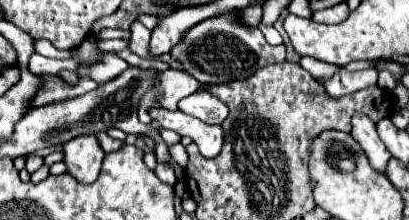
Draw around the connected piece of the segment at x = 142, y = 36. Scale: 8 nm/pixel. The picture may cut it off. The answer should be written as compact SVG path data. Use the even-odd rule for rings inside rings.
M141 22L131 24L131 38L129 38L129 50L141 58L149 60L167 60L167 56L153 56L149 52L149 40L151 40L151 30L145 28Z

